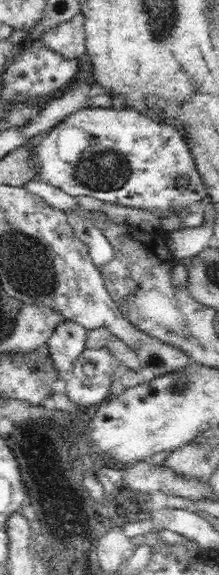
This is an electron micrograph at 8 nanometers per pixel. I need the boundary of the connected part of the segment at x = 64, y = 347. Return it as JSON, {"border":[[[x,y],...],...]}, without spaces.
{"border":[[[65,319],[52,330],[47,340],[56,368],[65,379],[72,372],[74,361],[85,349],[87,328],[78,320]]]}

